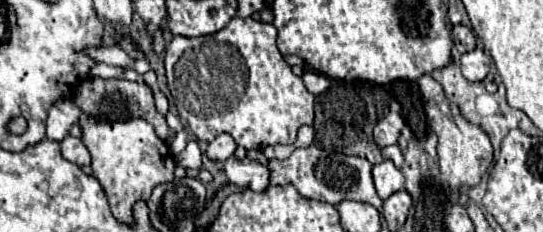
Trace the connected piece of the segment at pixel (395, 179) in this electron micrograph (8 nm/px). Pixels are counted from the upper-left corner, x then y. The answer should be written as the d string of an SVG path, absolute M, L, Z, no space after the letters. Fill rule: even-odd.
M384 160L382 164L376 164L372 168L372 176L374 176L374 186L376 192L382 200L390 198L390 194L398 192L404 188L404 176L402 172L394 166L392 160Z

